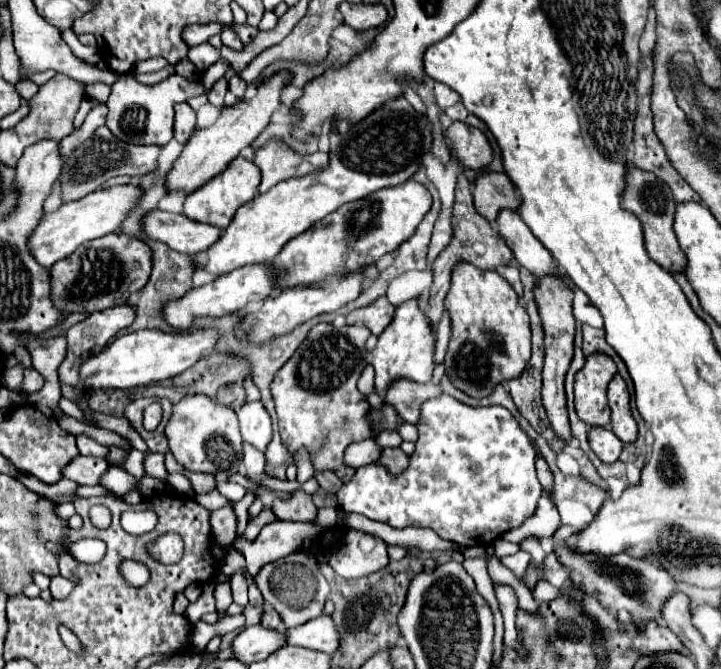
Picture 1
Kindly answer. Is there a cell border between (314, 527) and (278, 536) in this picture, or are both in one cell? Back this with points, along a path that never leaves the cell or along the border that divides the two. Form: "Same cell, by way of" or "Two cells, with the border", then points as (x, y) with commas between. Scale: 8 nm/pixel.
Same cell, by way of (296, 531)

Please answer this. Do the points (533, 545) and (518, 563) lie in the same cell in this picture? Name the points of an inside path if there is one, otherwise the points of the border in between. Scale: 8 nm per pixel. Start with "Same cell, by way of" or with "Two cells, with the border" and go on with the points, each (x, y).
Two cells, with the border (521, 549), (525, 550), (526, 552), (528, 552), (528, 554), (530, 554), (531, 563)

